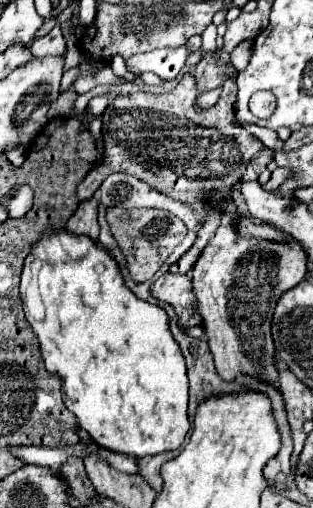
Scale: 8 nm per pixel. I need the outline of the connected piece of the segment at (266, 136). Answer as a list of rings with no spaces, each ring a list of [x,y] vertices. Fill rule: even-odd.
[[[242,122],[241,126],[244,127],[252,135],[256,135],[268,149],[276,149],[280,151],[282,149],[282,141],[276,137],[276,131],[270,131],[270,129],[262,129],[258,125],[252,125],[252,123]]]

